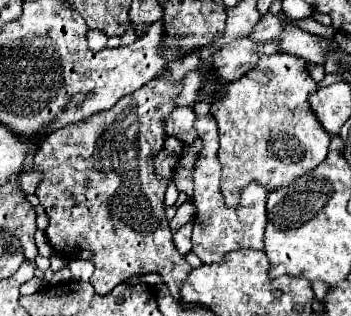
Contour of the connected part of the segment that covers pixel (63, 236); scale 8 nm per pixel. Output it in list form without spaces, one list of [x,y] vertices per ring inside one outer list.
[[[155,78],[133,94],[123,96],[111,110],[93,114],[83,122],[57,130],[51,138],[43,140],[41,148],[35,154],[33,170],[39,170],[43,174],[43,180],[35,194],[51,220],[45,234],[51,246],[59,254],[63,254],[67,262],[85,258],[95,264],[91,284],[95,288],[95,294],[99,296],[109,294],[117,284],[133,274],[157,272],[163,284],[169,288],[171,296],[179,300],[179,286],[191,272],[191,266],[175,250],[173,234],[169,230],[169,222],[165,220],[163,200],[169,180],[155,178],[153,170],[153,158],[163,148],[163,142],[167,138],[163,130],[165,118],[173,112],[179,90],[179,82]]]

